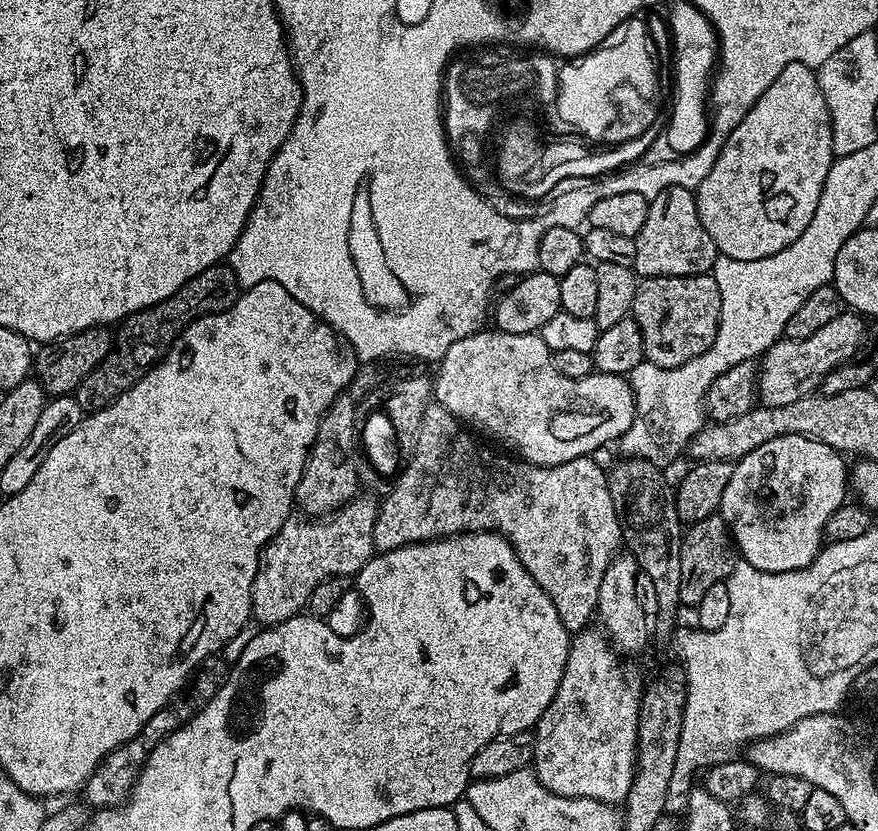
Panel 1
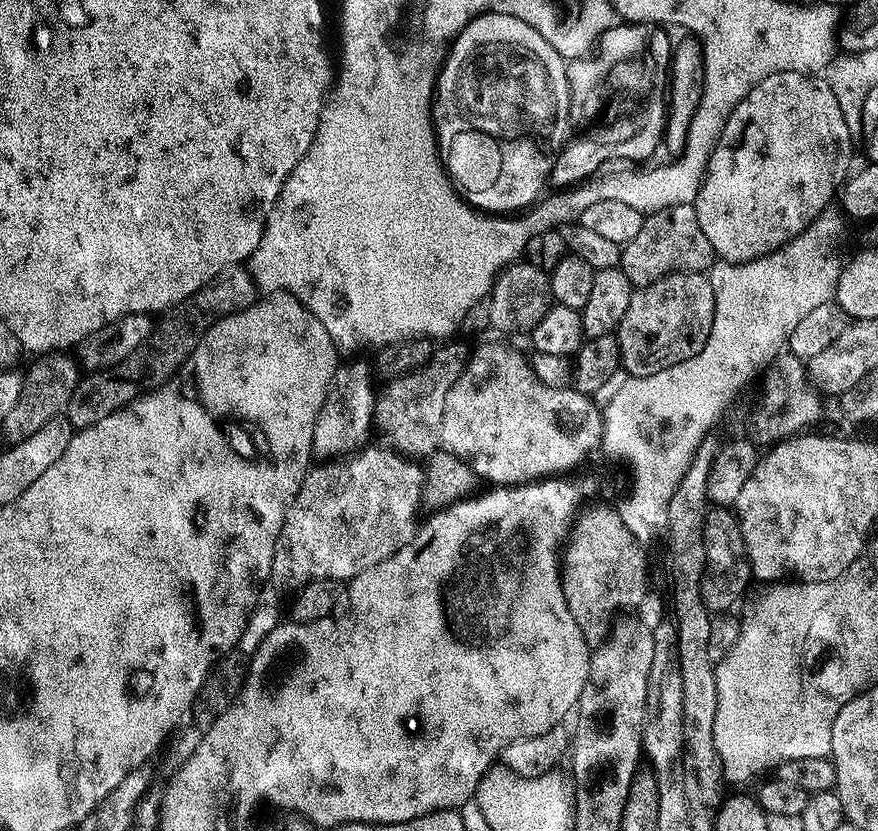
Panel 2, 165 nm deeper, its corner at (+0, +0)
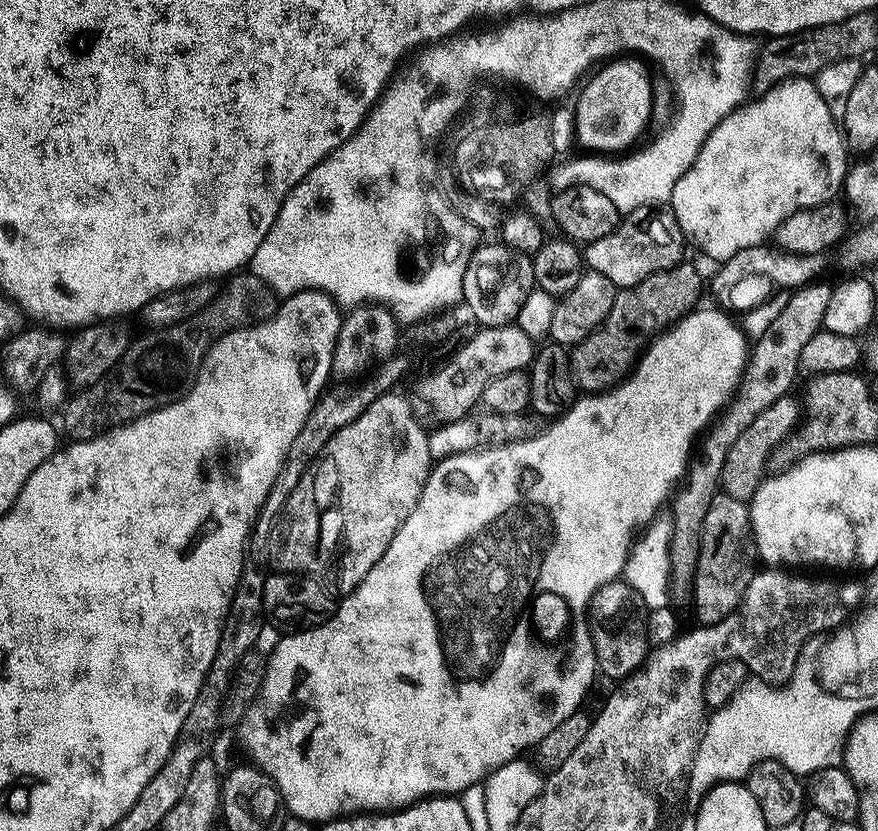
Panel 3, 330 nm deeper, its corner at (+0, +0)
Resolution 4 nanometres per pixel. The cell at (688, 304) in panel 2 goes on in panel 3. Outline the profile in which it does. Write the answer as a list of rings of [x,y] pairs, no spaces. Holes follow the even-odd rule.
[[[688,263],[675,264],[670,270],[650,274],[650,278],[634,286],[619,289],[614,306],[600,328],[571,349],[570,370],[575,383],[585,393],[595,394],[616,387],[632,372],[653,338],[659,337],[701,303],[700,272]]]

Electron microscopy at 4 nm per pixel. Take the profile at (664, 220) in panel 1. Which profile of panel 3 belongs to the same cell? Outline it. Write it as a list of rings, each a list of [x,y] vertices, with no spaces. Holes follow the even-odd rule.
[[[654,204],[627,213],[620,224],[606,238],[598,238],[594,242],[583,245],[584,263],[589,269],[610,278],[619,290],[629,288],[650,274],[658,274],[662,270],[670,270],[675,264],[685,259],[684,244],[686,237],[678,226],[678,218],[668,204]]]

